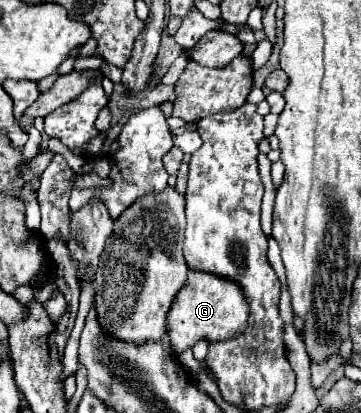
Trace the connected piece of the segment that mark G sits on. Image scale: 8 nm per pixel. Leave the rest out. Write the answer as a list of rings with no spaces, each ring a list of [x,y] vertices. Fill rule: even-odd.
[[[189,271],[185,287],[173,299],[173,307],[167,315],[167,335],[169,347],[175,355],[183,353],[185,349],[193,349],[193,345],[201,339],[207,343],[225,341],[237,337],[245,331],[249,317],[249,305],[241,295],[241,287],[229,279],[217,279],[215,275],[207,275],[201,271]]]

